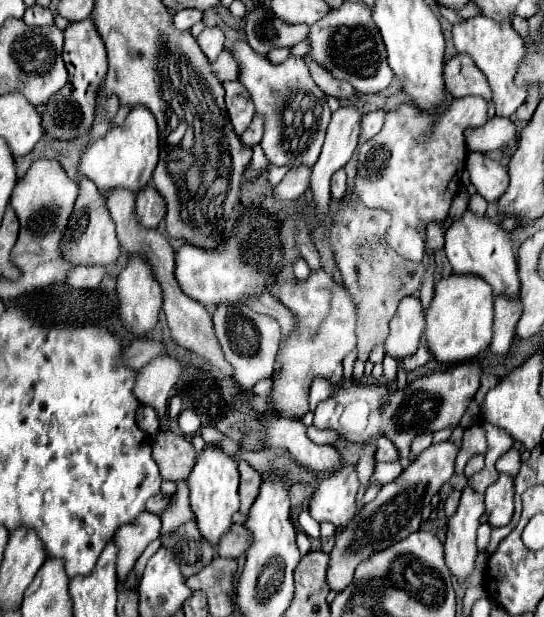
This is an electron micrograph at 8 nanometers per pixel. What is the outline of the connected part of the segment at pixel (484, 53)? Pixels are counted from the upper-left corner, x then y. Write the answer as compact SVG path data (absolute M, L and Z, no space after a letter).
M474 16L466 22L454 24L452 36L454 36L456 50L462 52L462 54L468 54L474 60L474 64L482 70L482 74L486 76L488 86L492 88L494 114L500 116L500 118L512 116L516 112L516 108L526 98L524 86L518 86L514 82L516 72L526 58L526 46L522 42L522 38L514 32L514 28L510 24L498 24L498 22L494 22L490 18L484 18L484 16Z

